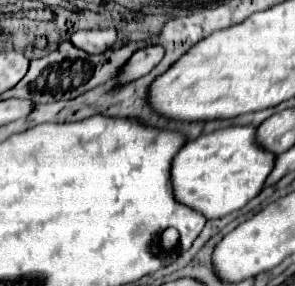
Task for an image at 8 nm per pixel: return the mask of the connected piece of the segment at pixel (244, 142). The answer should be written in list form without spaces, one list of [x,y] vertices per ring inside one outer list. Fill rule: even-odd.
[[[227,126],[189,140],[173,160],[173,194],[179,202],[201,210],[209,220],[241,210],[261,194],[277,154],[257,142],[257,126]]]

